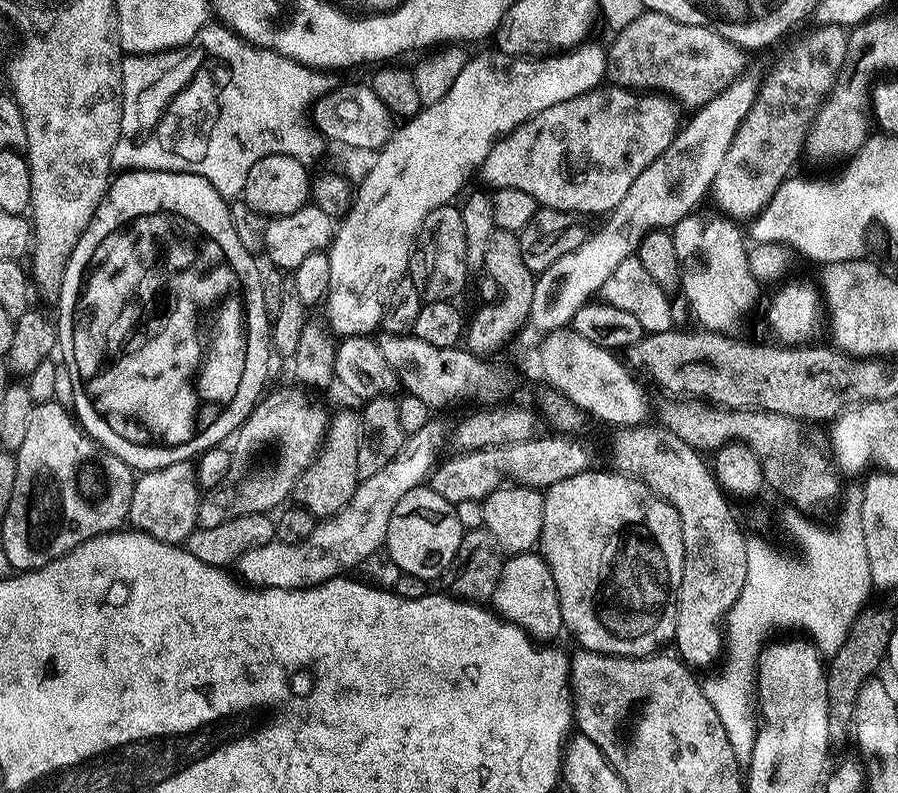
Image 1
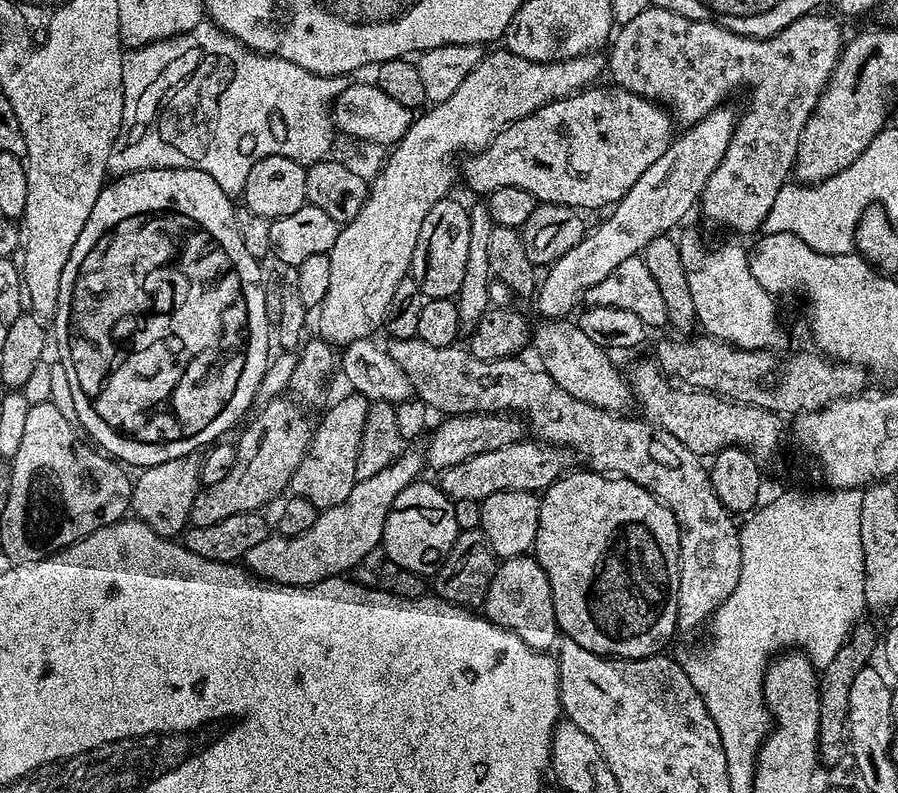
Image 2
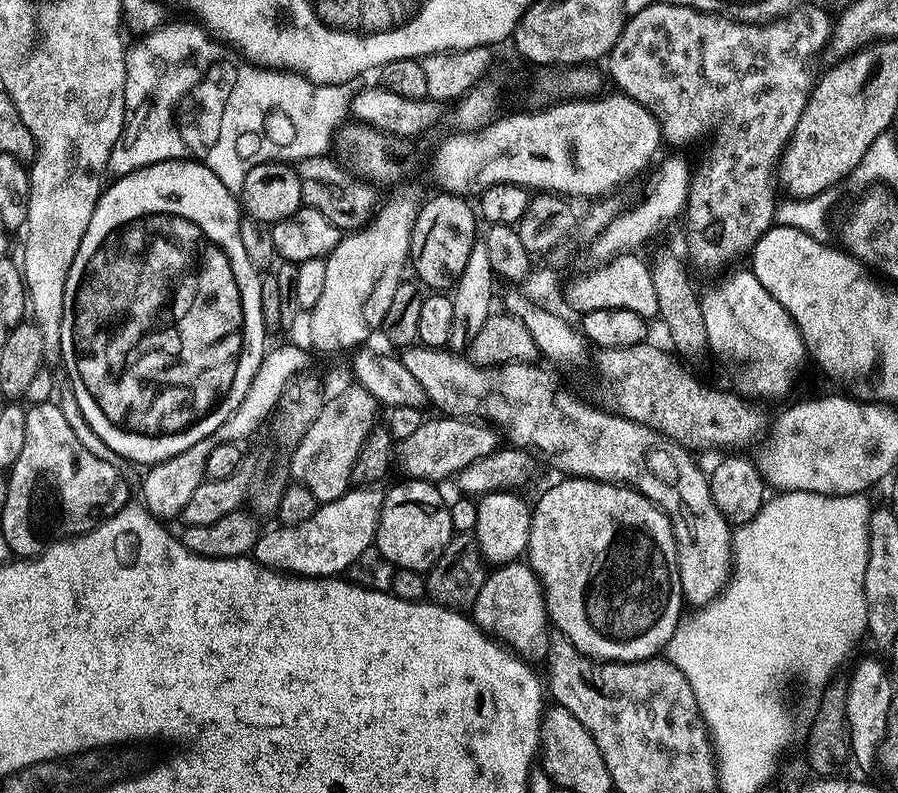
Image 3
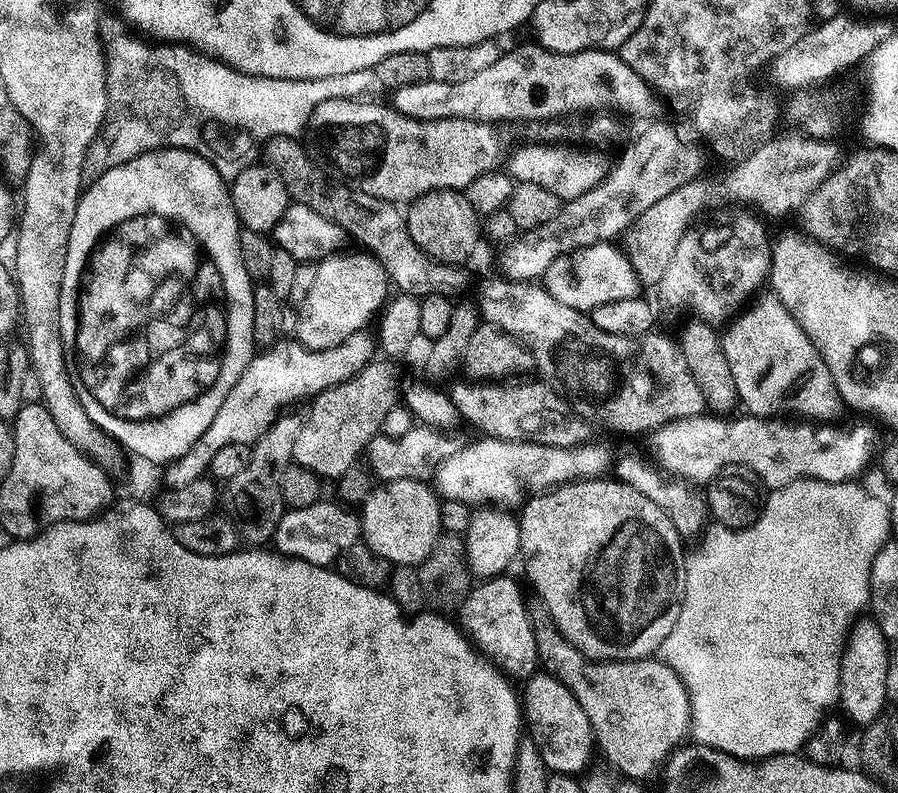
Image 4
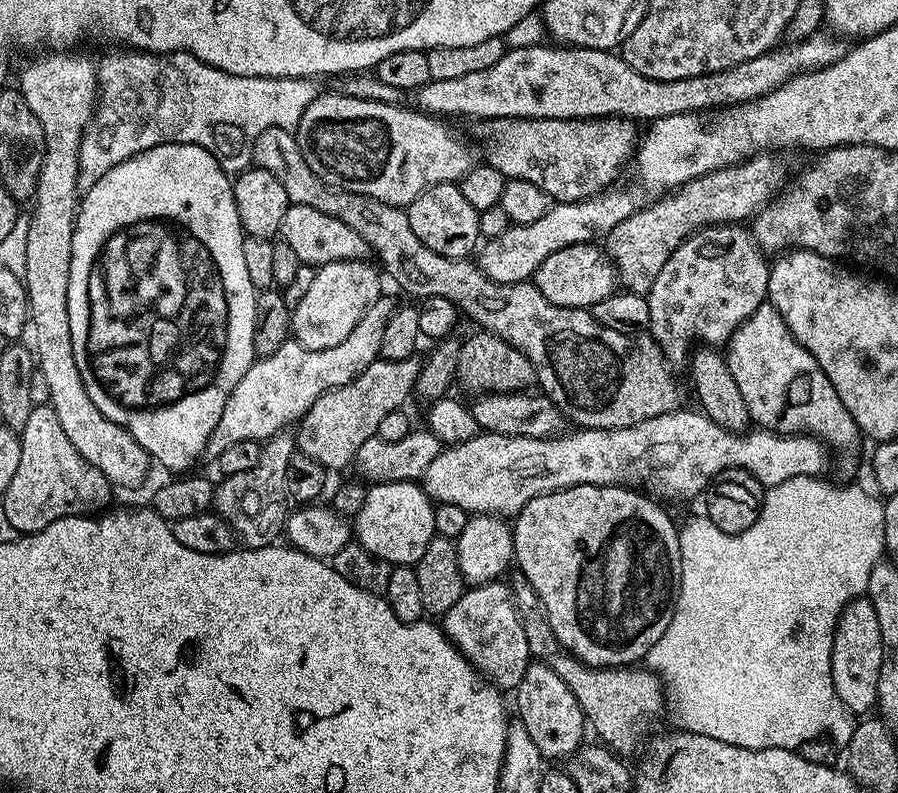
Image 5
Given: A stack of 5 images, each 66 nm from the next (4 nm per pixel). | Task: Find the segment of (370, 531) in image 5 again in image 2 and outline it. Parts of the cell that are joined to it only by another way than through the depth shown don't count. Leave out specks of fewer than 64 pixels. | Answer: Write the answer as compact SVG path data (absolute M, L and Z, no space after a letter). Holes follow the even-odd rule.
M413 482L394 498L390 506L390 514L386 518L382 547L386 554L399 568L428 578L450 554L450 546L454 546L456 535L461 530L454 518L454 503L435 483L420 484Z

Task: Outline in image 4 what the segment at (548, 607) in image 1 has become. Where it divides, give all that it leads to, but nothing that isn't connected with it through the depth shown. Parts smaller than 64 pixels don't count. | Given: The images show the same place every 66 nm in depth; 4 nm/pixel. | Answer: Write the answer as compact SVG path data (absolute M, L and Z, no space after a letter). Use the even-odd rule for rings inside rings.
M501 574L481 579L460 605L458 624L464 635L506 676L513 681L524 682L537 675L540 663L538 642L534 642L532 614L529 605L524 605L524 592L519 582L510 577Z

